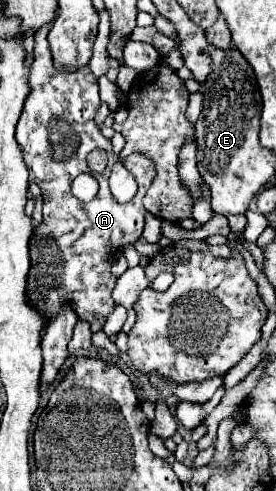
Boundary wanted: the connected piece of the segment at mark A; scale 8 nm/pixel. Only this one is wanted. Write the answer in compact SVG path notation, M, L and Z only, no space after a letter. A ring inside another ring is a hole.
M50 25L40 29L38 37L34 37L34 63L30 67L32 91L16 127L16 141L24 153L30 181L42 189L44 197L42 223L34 227L30 239L26 297L30 305L44 315L46 325L58 313L62 303L68 303L78 313L78 319L90 323L90 331L96 333L106 323L108 313L116 307L112 301L116 277L110 273L114 255L122 245L134 245L142 237L146 209L142 205L144 197L132 199L124 205L112 197L108 189L108 175L118 155L112 153L110 141L94 123L94 115L100 107L98 81L88 67L72 73L58 73L54 69L46 41L48 29ZM92 149L104 149L108 153L108 167L104 173L88 169L86 155ZM80 173L92 173L100 183L98 195L90 203L76 199L70 191L74 177Z

